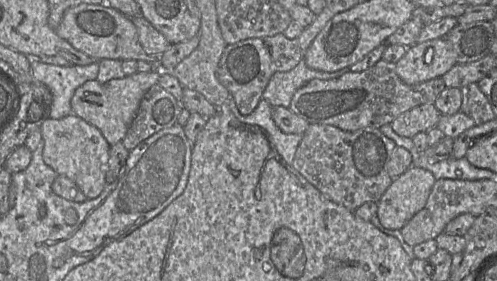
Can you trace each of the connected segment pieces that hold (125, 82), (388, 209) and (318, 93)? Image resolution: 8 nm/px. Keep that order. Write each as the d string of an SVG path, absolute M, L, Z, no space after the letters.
M162 70L139 72L105 83L90 80L75 90L71 99L73 114L98 128L110 145L122 142L135 118L140 102L153 85L158 84Z
M411 166L391 185L377 202L377 218L388 229L401 230L428 200L436 182L435 176L424 168Z
M381 59L373 67L361 72L349 71L328 80L312 79L294 93L289 109L309 124L327 124L353 132L390 125L400 114L414 107L434 104L445 88L442 78L408 85L398 76L395 63Z

